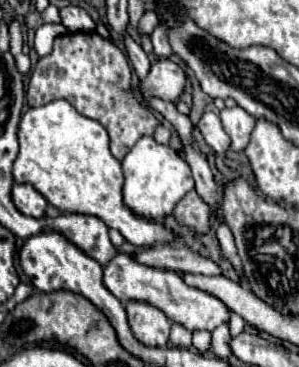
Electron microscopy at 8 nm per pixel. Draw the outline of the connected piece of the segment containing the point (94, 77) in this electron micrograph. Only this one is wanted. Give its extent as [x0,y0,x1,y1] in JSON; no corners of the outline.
[27,31,157,161]

